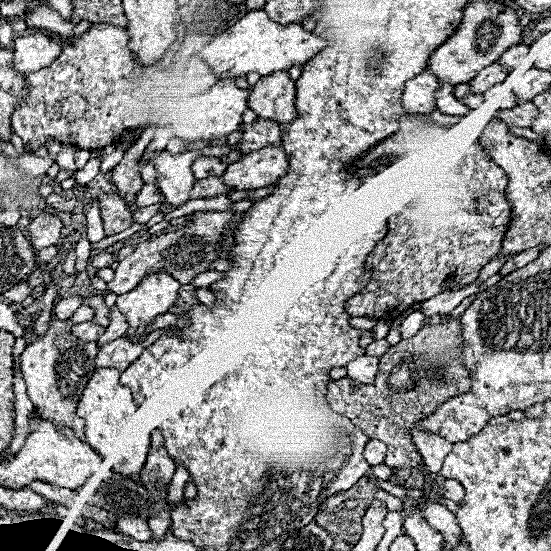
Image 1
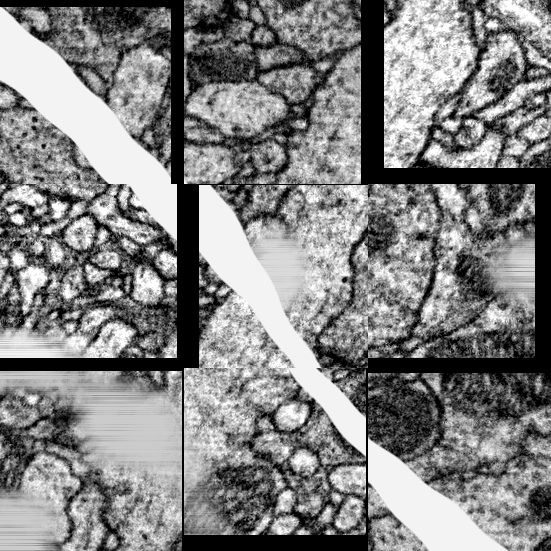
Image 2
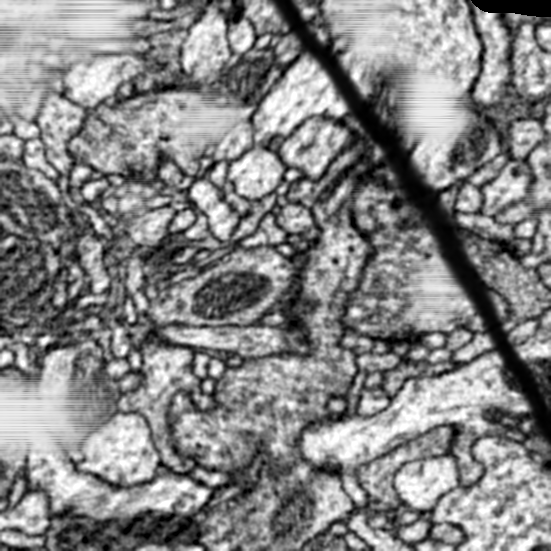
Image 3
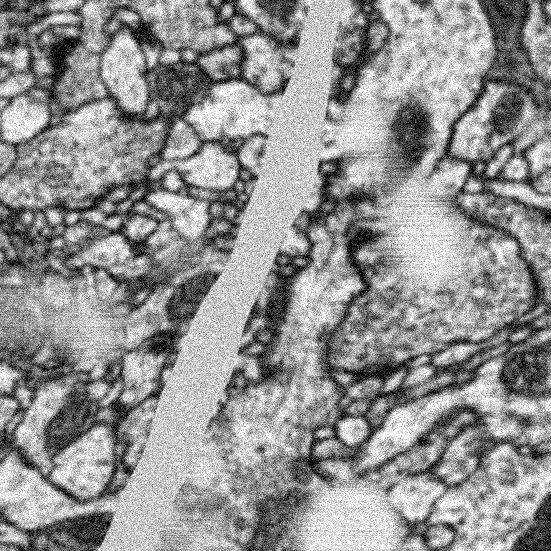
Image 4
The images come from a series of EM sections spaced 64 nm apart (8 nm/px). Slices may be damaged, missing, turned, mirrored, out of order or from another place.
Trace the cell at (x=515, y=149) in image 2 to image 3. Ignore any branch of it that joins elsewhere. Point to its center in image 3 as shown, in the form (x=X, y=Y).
(x=469, y=202)

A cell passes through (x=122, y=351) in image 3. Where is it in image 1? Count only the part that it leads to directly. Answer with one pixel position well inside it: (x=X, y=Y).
(x=83, y=314)

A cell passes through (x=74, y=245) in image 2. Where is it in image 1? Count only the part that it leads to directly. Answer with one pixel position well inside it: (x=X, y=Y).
(x=126, y=177)

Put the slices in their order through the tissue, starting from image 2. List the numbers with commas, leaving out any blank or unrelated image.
2, 1, 4, 3

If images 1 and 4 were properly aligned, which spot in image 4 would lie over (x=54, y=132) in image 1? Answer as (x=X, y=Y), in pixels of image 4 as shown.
(x=38, y=197)

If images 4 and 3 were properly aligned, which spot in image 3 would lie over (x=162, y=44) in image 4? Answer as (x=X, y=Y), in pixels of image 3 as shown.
(x=252, y=31)

